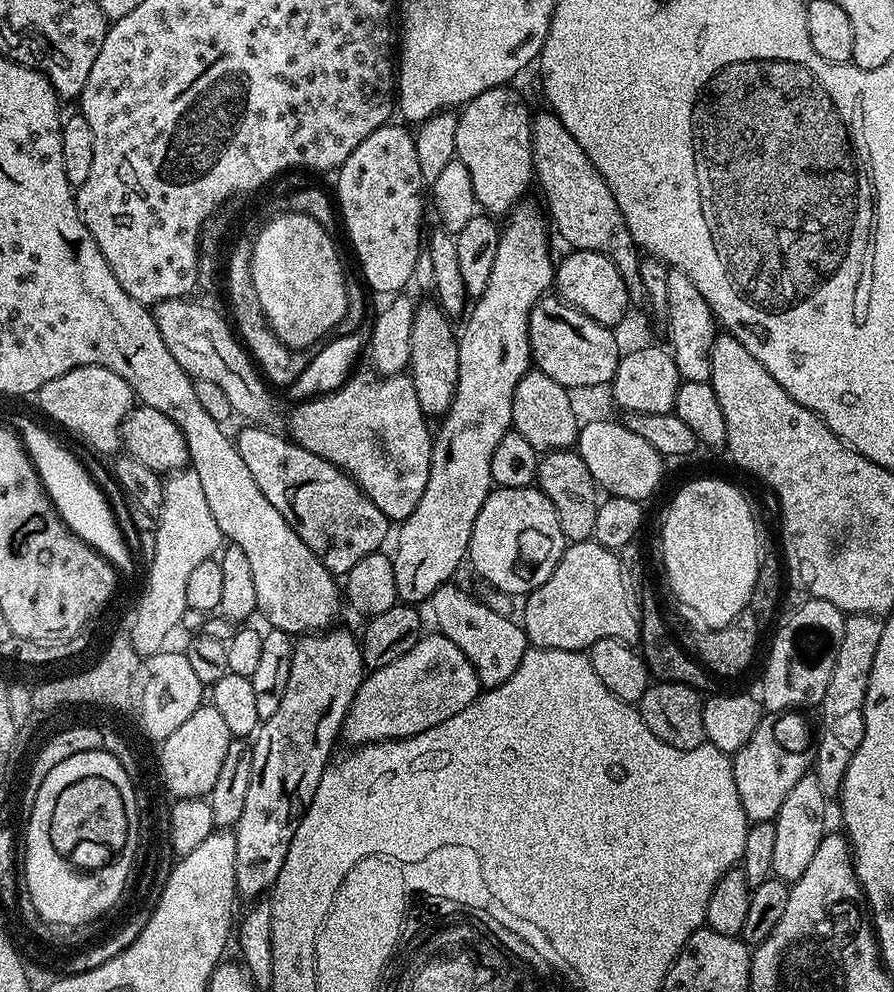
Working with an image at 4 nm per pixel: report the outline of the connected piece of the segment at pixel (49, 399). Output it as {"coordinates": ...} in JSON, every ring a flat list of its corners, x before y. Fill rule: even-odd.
{"coordinates":[[82,366,46,382,38,393,40,408,56,424,68,432,81,436,96,452,121,451,120,428,134,407,132,387,118,378,114,370,102,366]]}

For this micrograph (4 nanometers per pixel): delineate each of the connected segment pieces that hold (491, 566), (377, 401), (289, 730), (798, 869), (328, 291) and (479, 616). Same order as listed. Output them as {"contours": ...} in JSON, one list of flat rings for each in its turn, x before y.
{"contours":[[[539,487,530,488,497,488,489,492,486,502,482,502,482,510,478,510,478,518,474,518,474,530,470,534,467,563,488,584,493,584,500,592,508,596,527,597,550,574,554,574,554,566,562,558,566,541,562,534,562,526,558,522,558,510,554,510,554,502]],[[356,370,340,388,299,401,295,407,288,416,287,435,292,443,347,472,389,521,403,522,416,509,418,498,422,498,422,490,426,490,430,478,434,436,430,428,428,432,429,421,418,406,418,394,411,375,377,376,371,370]],[[340,627,310,632,295,641,286,694,282,694,278,710,274,710,272,717,261,723,251,741,250,787,246,789,246,807,242,810,242,818,238,818,234,829,236,891,241,897,263,897,276,883,282,862,286,862,288,843,294,838,294,830,300,825,300,818,314,798,325,768,333,759,332,747,336,739,341,739,344,719,354,702,354,694,358,694,358,686,365,678,361,641]],[[814,774,798,778,798,782,794,782,794,790,786,794,786,802,782,802,774,821,776,829,772,876,775,879,785,882,797,880,802,878,806,866,810,866,810,861,814,859,814,854,826,835,824,803,826,803,824,791,822,786,818,786,818,778]],[[287,210,281,211,279,214,273,216,267,221,264,228,260,233,256,235,256,239,253,242,253,282,256,291,258,292,258,299,262,304,262,310,265,311,265,318,268,319,268,324,274,330,274,334,278,334,278,338,281,339,283,347,289,350,295,350,295,348,308,348,319,345,320,332,323,332,324,328,327,328,329,324,335,323,337,317,340,317,342,311,344,311,344,287,340,279,340,271,344,269,343,265,336,263,336,259,339,258,338,248,332,241,333,233,324,229,313,216,308,216,304,212,290,212]],[[449,582,440,587,430,598,432,616,436,619,439,635,450,638,466,658,470,658,470,666,478,674,481,689,487,690,502,686,514,670,522,662,522,658,530,647,528,635,523,627,516,624,508,616,495,612,488,604,475,600,468,592,463,592,456,582]]]}

